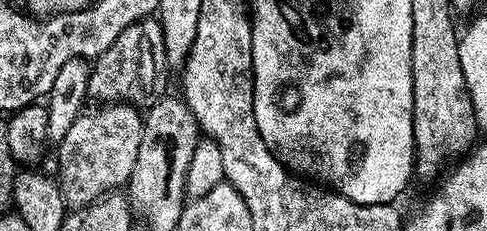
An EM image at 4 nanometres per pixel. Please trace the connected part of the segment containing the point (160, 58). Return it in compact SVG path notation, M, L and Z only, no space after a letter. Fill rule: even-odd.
M144 19L125 27L121 35L100 57L94 58L89 94L99 103L126 103L140 111L153 107L168 92L169 66L165 55L165 35L158 20Z

